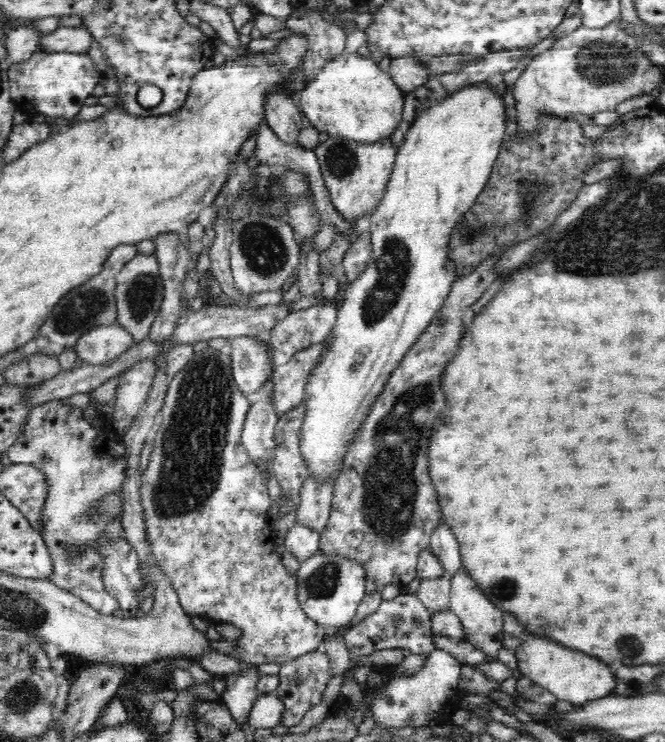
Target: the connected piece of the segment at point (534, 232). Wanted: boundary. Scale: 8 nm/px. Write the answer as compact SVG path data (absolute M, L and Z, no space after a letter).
M510 116L506 122L506 138L486 188L462 220L452 226L446 250L448 258L456 260L454 278L460 280L488 258L502 256L516 244L544 234L584 188L582 174L602 162L596 152L598 144L584 136L582 124L578 122L542 118L542 130L538 134L522 136L518 134L514 116Z

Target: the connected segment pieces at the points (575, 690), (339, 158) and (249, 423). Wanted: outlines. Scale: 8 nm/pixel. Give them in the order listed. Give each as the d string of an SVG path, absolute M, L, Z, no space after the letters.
M526 634L524 642L514 648L518 658L518 668L522 676L532 678L538 686L552 692L558 700L568 700L572 706L582 706L596 698L604 698L614 694L616 678L614 678L614 664L604 664L588 654L582 654L574 648L562 646L552 638L532 636Z
M390 136L374 144L360 144L346 138L328 138L314 152L322 170L322 180L330 194L330 202L338 214L348 222L372 218L372 212L386 194L396 164L398 150L392 146Z
M272 376L266 378L266 382L260 386L258 392L258 398L256 400L250 400L250 408L246 412L246 420L244 420L244 428L242 428L242 442L244 442L244 448L248 450L248 454L252 458L264 458L264 462L270 462L274 458L274 448L276 448L276 442L274 442L274 430L276 430L276 424L278 424L278 414L276 414L276 408L274 408L274 382L272 382Z

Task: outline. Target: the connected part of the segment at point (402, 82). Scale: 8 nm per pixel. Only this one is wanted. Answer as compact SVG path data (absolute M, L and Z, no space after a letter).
M412 56L390 60L388 74L390 74L392 84L398 86L404 92L404 96L418 92L418 88L426 86L430 80L430 74L422 66L422 60L412 58Z

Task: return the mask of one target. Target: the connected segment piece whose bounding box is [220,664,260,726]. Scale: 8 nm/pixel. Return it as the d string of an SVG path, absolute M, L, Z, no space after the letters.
M248 664L244 670L240 672L232 672L228 676L228 686L226 686L226 694L220 696L220 700L226 702L226 706L230 708L232 716L236 718L236 722L242 726L246 724L254 706L254 700L258 698L258 690L256 684L260 680L260 672L256 664Z

